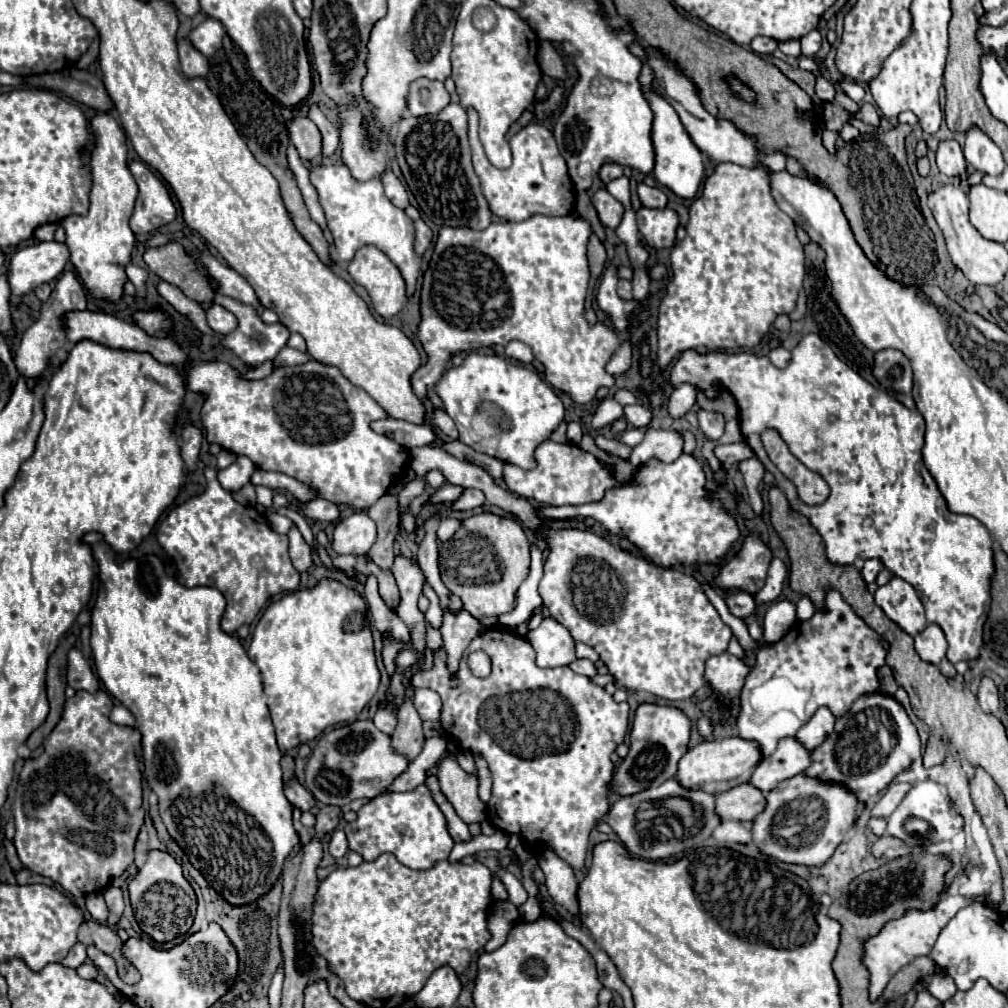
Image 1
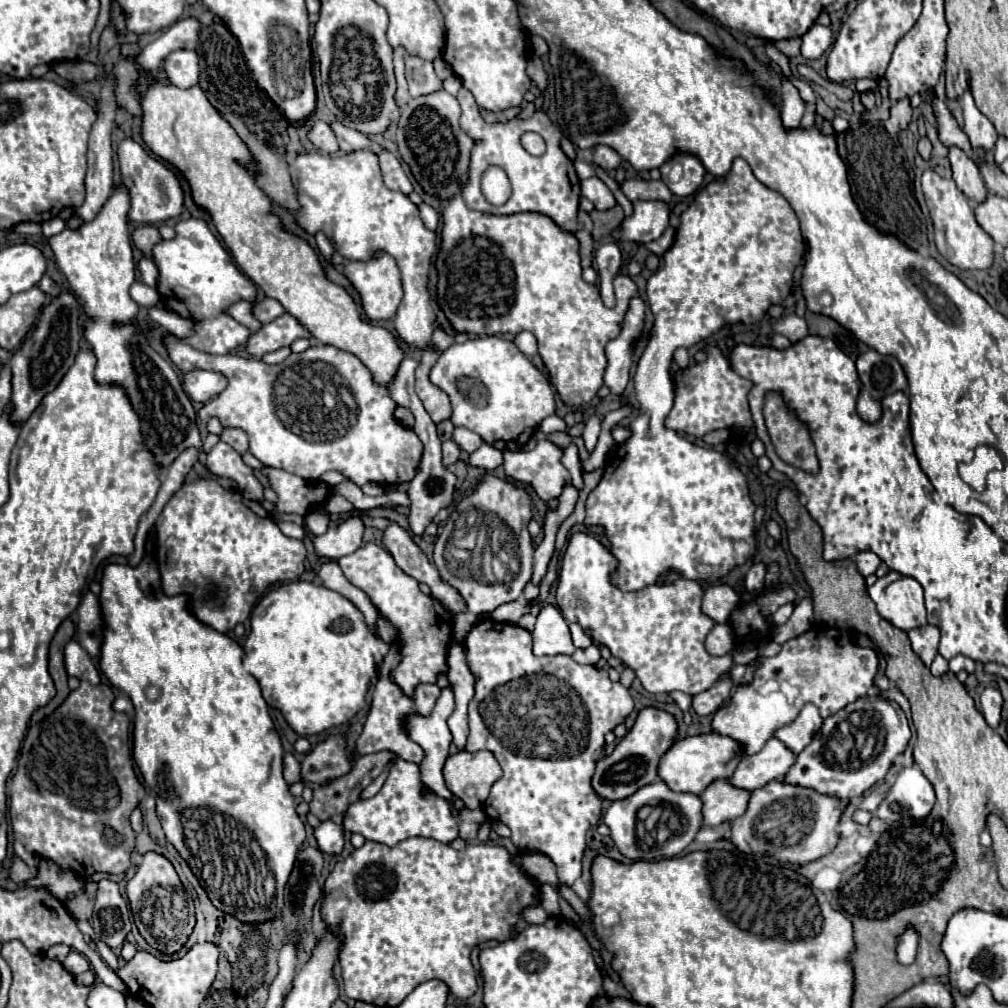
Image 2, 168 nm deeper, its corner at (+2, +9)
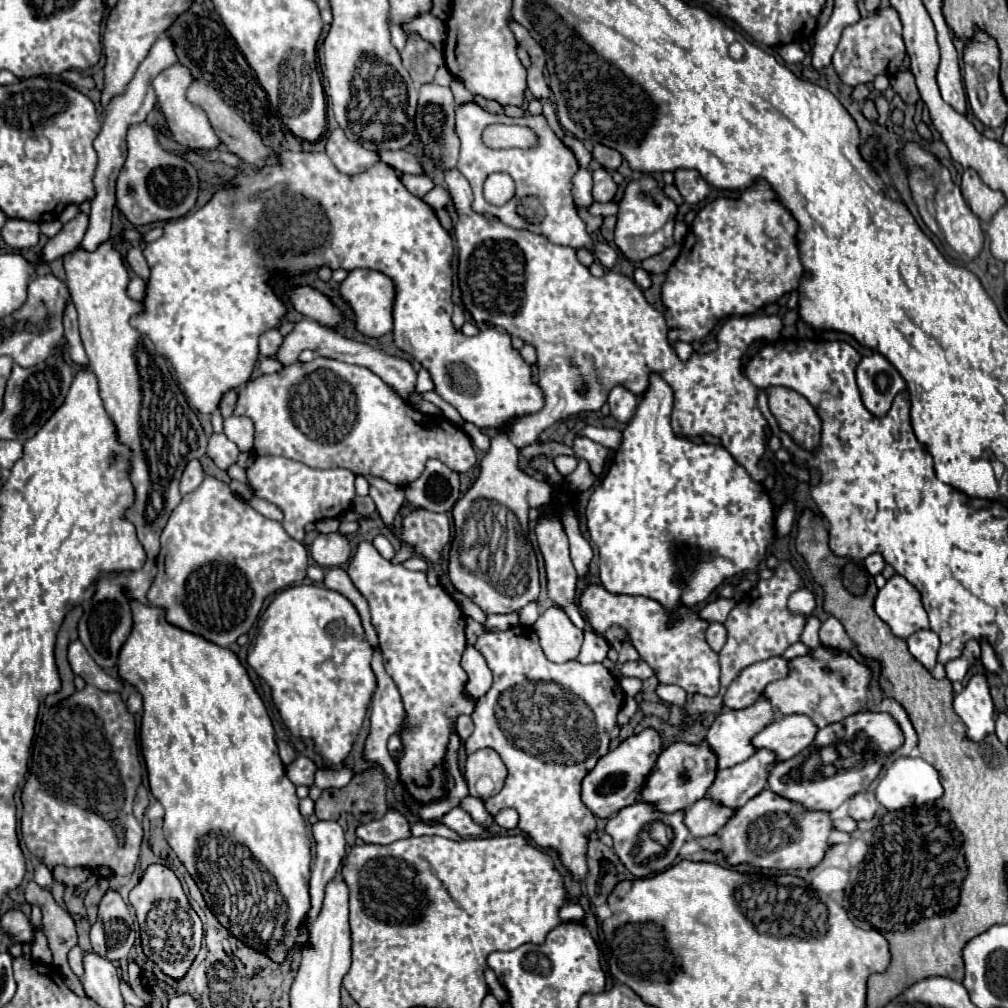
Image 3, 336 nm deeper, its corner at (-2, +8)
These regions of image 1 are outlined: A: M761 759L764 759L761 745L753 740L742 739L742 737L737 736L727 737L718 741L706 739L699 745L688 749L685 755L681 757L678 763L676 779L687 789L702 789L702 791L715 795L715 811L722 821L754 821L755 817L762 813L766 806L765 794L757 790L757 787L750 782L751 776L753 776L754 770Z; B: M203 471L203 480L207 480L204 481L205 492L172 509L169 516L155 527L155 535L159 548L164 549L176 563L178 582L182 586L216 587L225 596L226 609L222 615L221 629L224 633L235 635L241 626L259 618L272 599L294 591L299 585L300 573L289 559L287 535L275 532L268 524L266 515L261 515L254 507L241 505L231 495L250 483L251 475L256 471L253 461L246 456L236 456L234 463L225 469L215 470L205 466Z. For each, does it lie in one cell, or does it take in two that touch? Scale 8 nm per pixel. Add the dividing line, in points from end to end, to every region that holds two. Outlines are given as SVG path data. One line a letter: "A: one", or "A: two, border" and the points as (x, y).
A: two, border (749, 782), (737, 784), (721, 791), (716, 796)
B: two, border (218, 470), (216, 478), (230, 494)

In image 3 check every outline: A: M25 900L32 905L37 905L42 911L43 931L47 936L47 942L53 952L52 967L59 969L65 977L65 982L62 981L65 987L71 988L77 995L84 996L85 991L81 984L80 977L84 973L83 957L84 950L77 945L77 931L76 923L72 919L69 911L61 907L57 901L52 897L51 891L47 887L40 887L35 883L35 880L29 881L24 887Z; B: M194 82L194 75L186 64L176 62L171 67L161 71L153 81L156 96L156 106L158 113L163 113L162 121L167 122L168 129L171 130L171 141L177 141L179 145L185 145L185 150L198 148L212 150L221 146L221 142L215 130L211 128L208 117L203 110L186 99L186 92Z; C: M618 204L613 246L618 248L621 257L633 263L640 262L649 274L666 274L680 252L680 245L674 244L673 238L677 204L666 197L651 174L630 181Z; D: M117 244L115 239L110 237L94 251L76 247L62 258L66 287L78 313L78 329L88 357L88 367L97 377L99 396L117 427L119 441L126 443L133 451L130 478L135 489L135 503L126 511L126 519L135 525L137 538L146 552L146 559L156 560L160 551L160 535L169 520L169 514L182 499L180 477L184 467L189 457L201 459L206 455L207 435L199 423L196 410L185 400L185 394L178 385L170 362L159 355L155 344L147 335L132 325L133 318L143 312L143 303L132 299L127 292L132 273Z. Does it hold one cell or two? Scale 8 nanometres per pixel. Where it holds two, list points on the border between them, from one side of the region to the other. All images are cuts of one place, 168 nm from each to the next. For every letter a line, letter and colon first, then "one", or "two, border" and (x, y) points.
A: two, border (76, 944), (68, 952), (67, 961), (70, 968), (79, 977)
B: one
C: two, border (674, 244), (644, 258), (640, 262)
D: one

